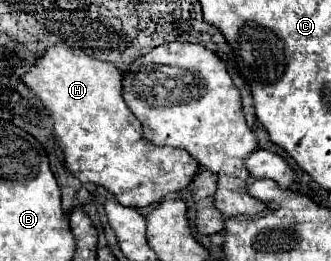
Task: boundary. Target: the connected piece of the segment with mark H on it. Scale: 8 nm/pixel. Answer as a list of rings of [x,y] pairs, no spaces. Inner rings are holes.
[[[56,45],[34,61],[34,67],[22,75],[22,83],[46,107],[54,125],[54,139],[66,157],[66,169],[82,183],[102,185],[120,205],[146,207],[158,203],[164,195],[188,187],[198,173],[198,163],[186,151],[152,147],[142,139],[140,121],[120,95],[122,71],[112,63],[98,61],[82,49]]]

